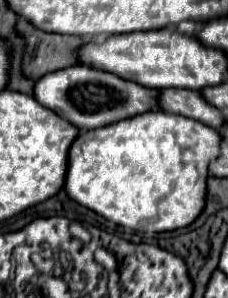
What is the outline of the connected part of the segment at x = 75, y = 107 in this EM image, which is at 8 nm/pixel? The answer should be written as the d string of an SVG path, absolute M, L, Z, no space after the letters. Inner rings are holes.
M69 66L39 78L35 82L33 96L41 106L69 120L79 130L93 130L93 128L107 126L111 122L153 110L155 108L153 102L157 100L157 90L127 82L119 76L113 76L109 72L99 72L87 66Z

